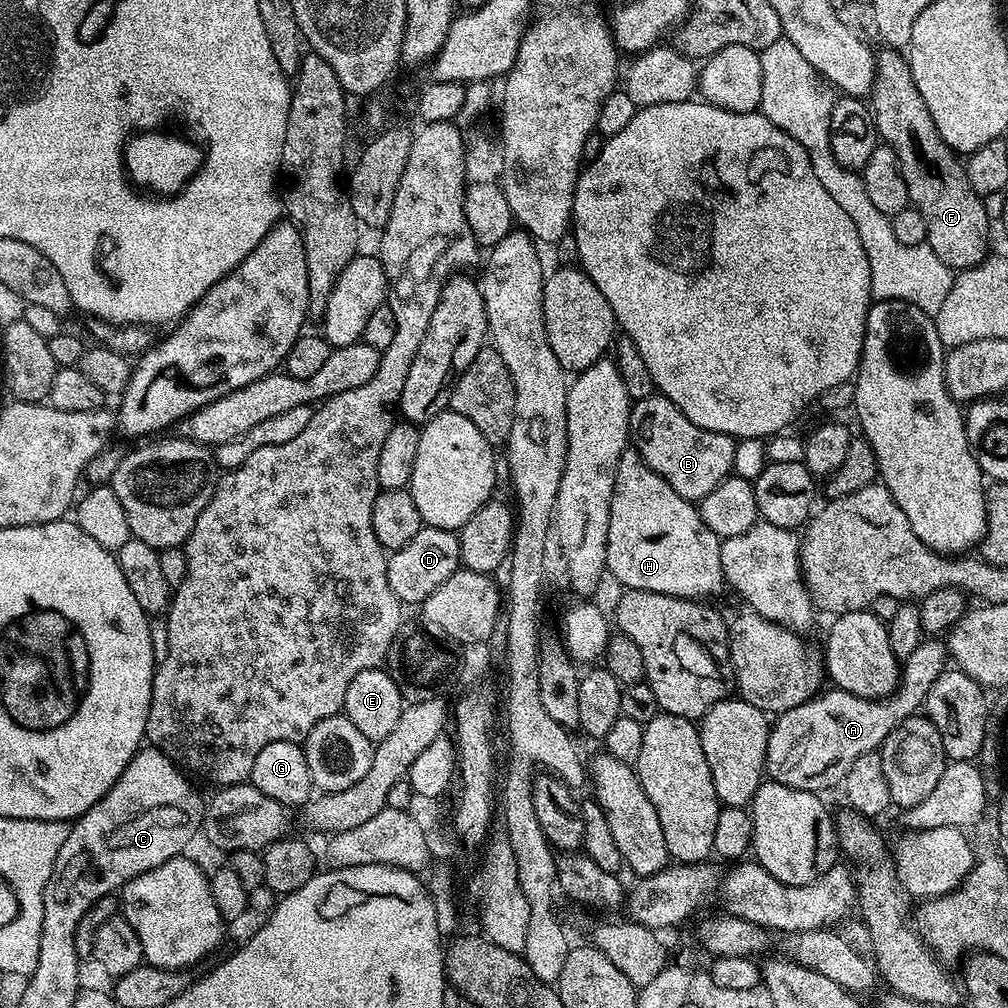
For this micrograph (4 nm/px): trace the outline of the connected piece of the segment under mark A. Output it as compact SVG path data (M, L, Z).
M928 638L918 646L918 650L914 650L914 654L910 654L908 660L903 661L899 684L883 700L858 698L833 687L832 692L821 691L812 699L779 713L768 733L764 759L767 779L794 790L817 794L824 794L835 784L837 787L862 754L877 751L886 734L890 734L898 722L917 715L923 709L926 694L930 694L930 686L934 686L934 678L945 671L945 645L939 639Z

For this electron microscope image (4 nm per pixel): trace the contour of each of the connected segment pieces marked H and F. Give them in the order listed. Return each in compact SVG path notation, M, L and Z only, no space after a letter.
M635 447L625 448L618 462L614 478L614 494L610 502L610 530L606 542L606 572L625 589L633 588L663 596L677 596L683 600L707 601L707 596L716 596L725 591L720 537L702 522L699 507L693 501L682 498L666 483L636 451Z
M884 50L884 53L876 56L876 77L870 93L870 115L876 125L877 137L894 150L896 161L900 164L900 173L906 182L911 207L918 209L926 220L926 243L932 247L934 254L938 254L946 267L953 270L982 263L990 252L987 240L990 221L981 193L975 192L970 186L961 157L950 146L946 146L946 142L942 142L942 134L938 134L938 126L934 126L934 118L930 118L930 110L926 110L926 102L922 102L922 94L918 94L918 86L914 86L907 59L899 51Z

